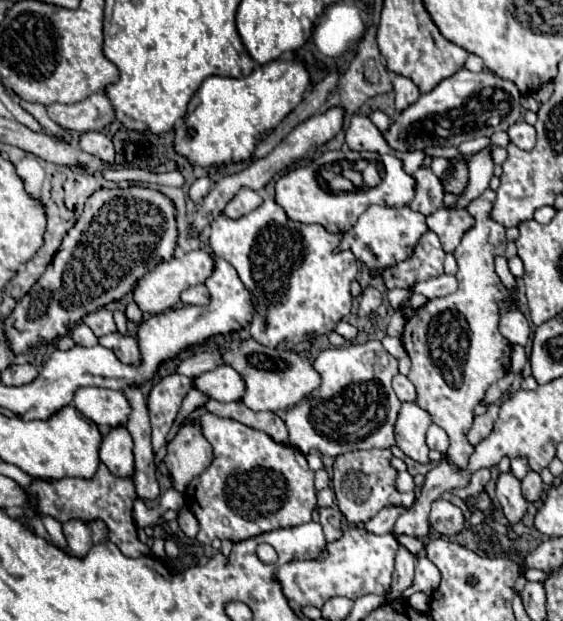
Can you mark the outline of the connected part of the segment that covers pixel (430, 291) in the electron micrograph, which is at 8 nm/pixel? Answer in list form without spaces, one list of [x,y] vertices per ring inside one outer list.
[[[439,275],[435,279],[429,281],[421,281],[419,285],[413,287],[413,293],[421,293],[427,299],[435,299],[435,297],[445,297],[451,295],[453,291],[457,291],[457,279],[453,275]]]

